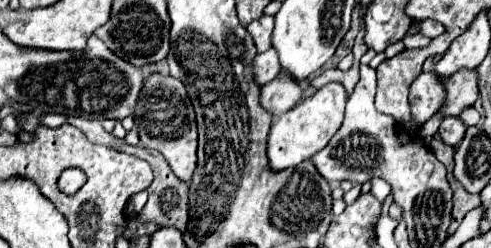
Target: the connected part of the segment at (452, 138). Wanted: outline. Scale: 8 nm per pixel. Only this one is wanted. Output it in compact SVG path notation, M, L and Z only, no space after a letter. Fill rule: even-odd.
M446 117L440 125L440 137L444 143L452 145L452 147L458 147L460 145L460 139L464 137L464 131L466 131L466 125L462 123L460 117Z

